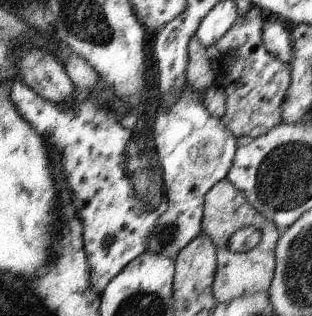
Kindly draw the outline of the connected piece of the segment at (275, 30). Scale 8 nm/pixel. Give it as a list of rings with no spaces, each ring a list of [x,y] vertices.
[[[266,19],[261,36],[264,47],[288,64],[292,55],[292,36],[287,25],[278,19]]]

